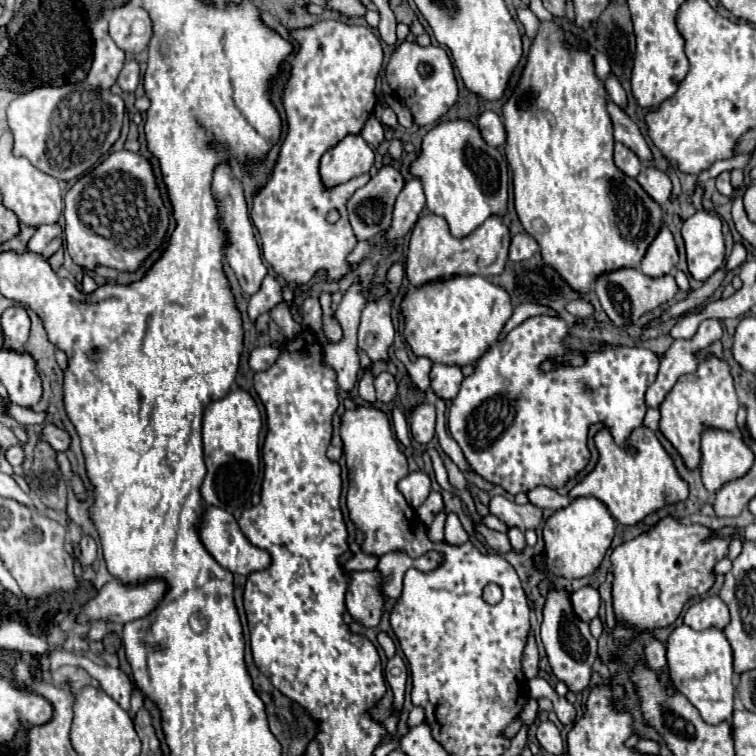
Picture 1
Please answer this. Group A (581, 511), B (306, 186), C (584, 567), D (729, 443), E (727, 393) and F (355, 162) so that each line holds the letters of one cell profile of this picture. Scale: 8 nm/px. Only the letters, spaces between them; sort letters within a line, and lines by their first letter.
A C
B
D
E
F

